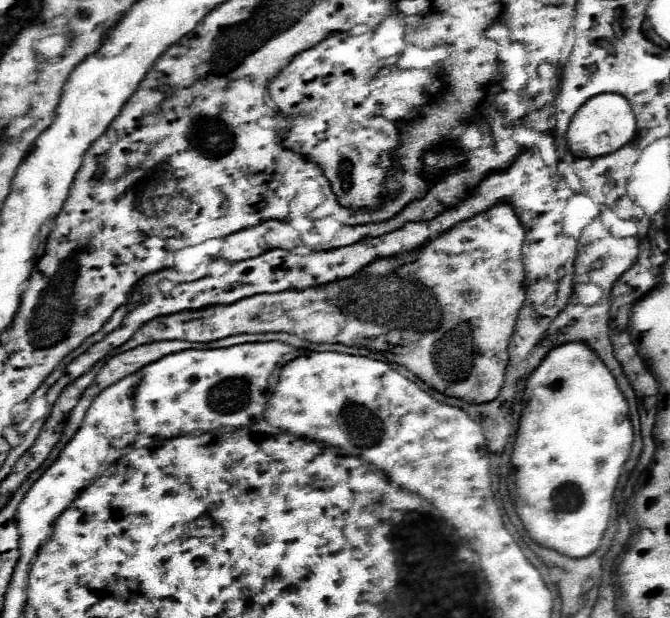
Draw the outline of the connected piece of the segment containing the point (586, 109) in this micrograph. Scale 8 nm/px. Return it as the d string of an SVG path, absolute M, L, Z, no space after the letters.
M600 94L582 104L582 108L574 114L566 132L566 146L574 152L574 156L606 156L628 144L634 136L636 120L628 100L618 94Z

